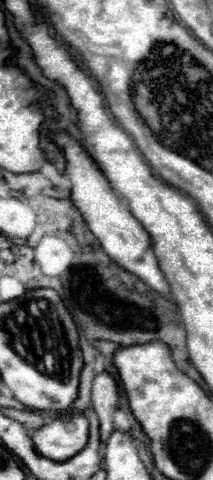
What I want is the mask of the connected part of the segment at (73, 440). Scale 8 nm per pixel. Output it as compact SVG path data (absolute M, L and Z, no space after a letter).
M61 414L53 422L31 432L35 448L51 460L63 462L85 448L89 422L83 414Z

